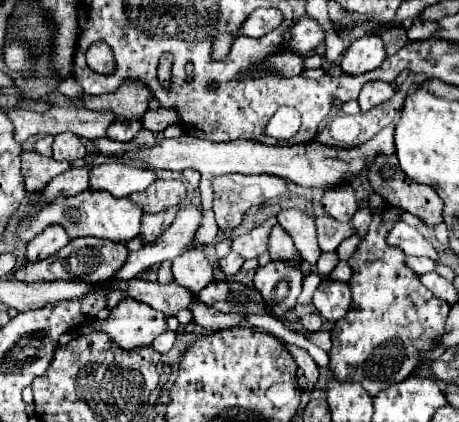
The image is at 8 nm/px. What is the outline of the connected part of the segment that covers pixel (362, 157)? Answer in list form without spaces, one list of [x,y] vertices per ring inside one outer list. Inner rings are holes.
[[[394,124],[380,130],[372,140],[352,146],[352,148],[340,148],[340,146],[324,146],[318,142],[308,144],[296,144],[296,146],[266,146],[254,140],[236,140],[236,142],[210,142],[210,140],[198,140],[196,136],[182,134],[176,140],[164,138],[156,146],[136,146],[136,144],[124,144],[110,138],[98,138],[94,140],[94,146],[100,154],[114,156],[120,160],[128,160],[132,164],[142,164],[142,168],[154,168],[154,170],[184,170],[194,168],[202,174],[200,182],[200,194],[204,202],[204,222],[196,234],[196,240],[192,246],[202,248],[216,242],[218,226],[212,212],[212,178],[240,172],[240,174],[272,174],[282,176],[284,180],[296,182],[306,188],[336,188],[340,184],[350,184],[354,178],[360,176],[362,170],[366,170],[368,162],[374,160],[378,154],[394,154]]]

